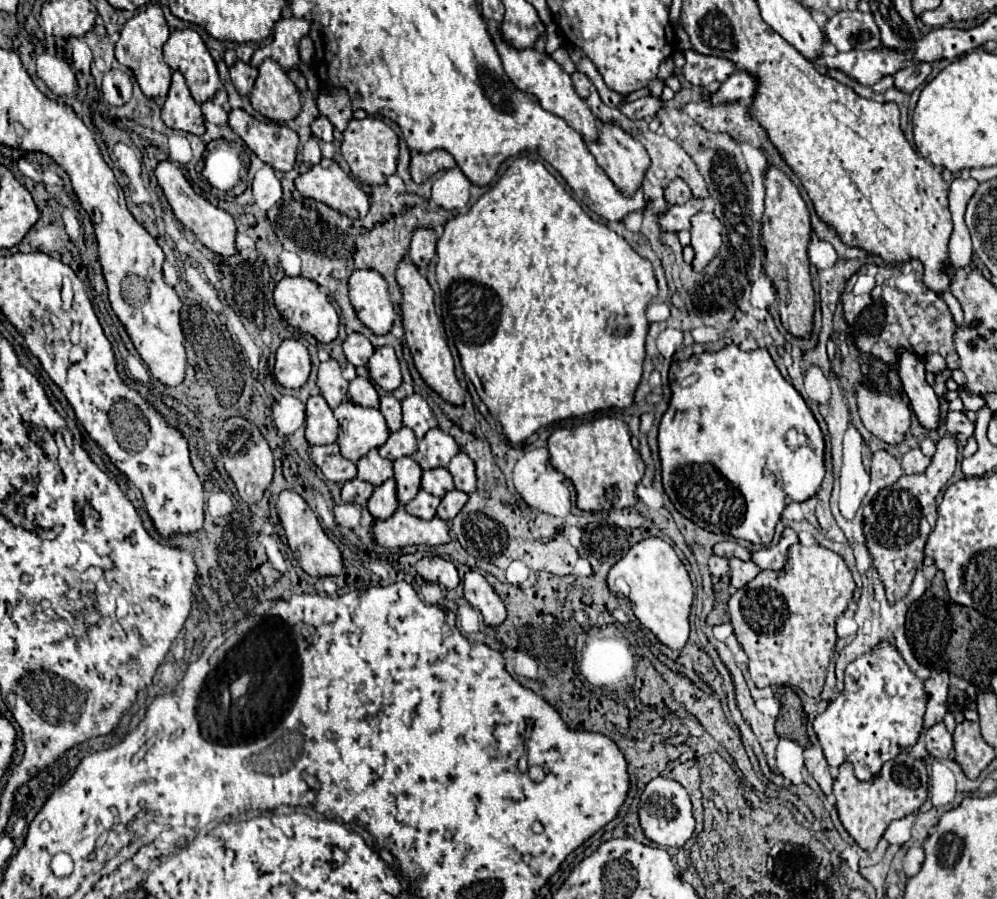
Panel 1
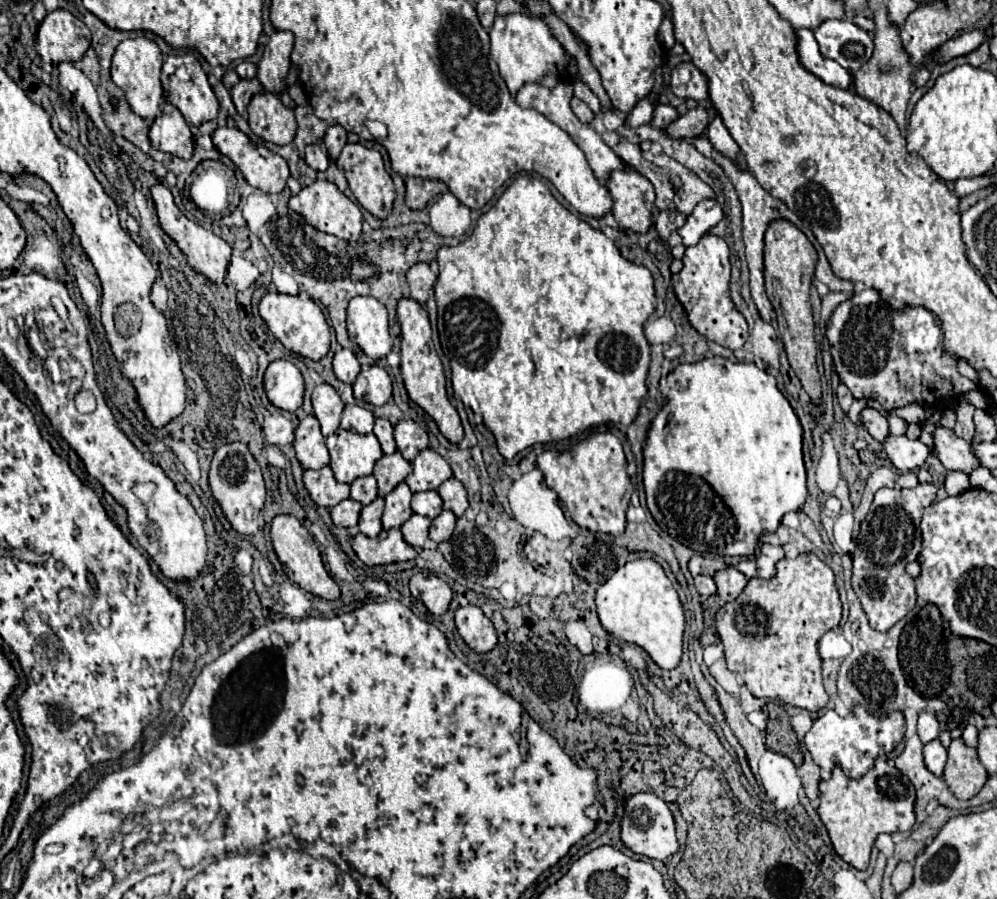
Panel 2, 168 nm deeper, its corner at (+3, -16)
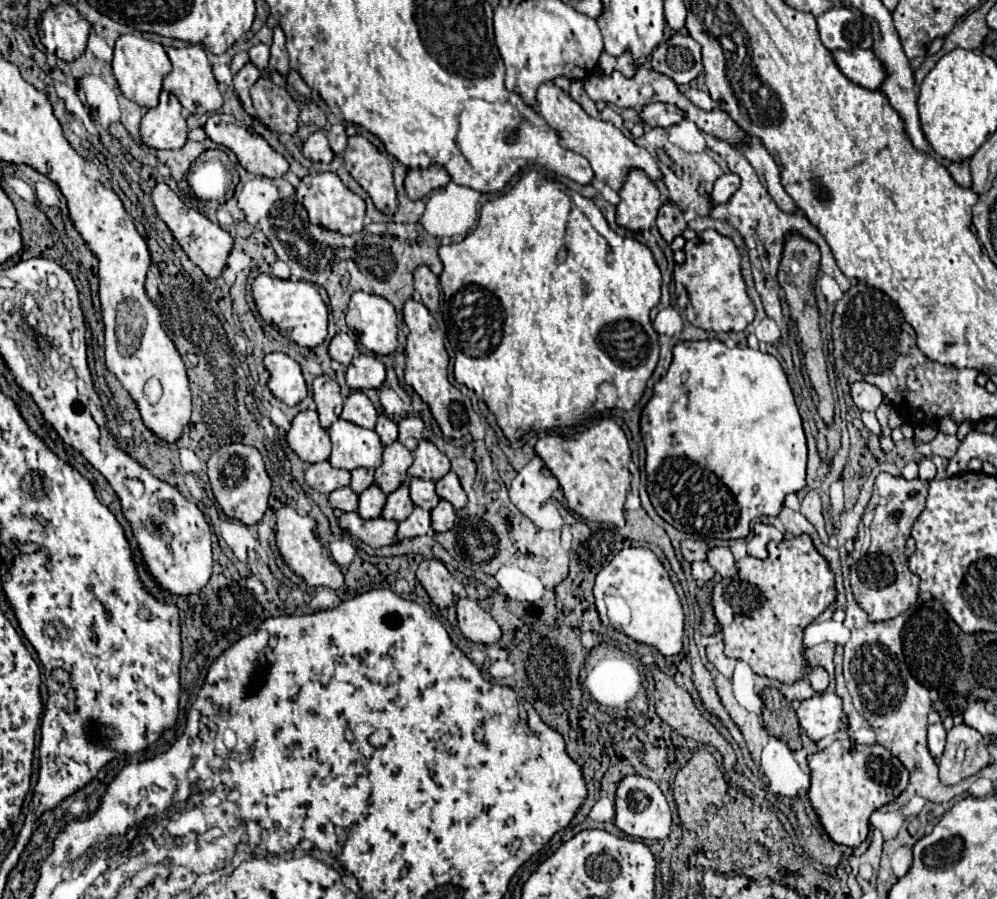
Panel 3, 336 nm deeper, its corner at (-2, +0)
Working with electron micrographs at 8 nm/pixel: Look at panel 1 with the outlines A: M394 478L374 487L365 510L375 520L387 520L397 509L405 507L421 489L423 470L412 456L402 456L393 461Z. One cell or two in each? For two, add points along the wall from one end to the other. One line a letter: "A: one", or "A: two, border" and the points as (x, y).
A: two, border (394, 478), (397, 499), (402, 506)

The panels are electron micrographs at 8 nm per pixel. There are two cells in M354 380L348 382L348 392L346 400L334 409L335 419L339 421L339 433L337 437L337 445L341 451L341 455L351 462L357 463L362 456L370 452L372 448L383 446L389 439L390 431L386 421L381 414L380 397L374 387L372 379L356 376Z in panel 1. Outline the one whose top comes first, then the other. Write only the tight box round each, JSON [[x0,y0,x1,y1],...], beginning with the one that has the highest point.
[[346,376,380,408],[334,400,390,463]]

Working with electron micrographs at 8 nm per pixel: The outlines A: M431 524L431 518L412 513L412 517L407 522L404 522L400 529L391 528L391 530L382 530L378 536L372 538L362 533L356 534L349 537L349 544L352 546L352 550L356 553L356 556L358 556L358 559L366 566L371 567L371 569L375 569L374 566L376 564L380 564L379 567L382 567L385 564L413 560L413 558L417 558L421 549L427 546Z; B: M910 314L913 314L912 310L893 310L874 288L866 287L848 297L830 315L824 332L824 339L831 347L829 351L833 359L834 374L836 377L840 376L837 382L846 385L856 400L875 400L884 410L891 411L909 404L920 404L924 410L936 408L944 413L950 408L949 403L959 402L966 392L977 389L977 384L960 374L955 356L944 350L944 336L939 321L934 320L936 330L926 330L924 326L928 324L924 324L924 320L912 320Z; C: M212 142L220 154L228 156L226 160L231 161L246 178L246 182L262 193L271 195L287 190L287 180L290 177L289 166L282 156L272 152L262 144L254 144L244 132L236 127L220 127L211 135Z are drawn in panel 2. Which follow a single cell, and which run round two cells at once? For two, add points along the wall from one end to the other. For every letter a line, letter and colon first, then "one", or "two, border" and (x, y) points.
A: two, border (399, 529), (401, 537), (407, 543), (420, 549)
B: one
C: one

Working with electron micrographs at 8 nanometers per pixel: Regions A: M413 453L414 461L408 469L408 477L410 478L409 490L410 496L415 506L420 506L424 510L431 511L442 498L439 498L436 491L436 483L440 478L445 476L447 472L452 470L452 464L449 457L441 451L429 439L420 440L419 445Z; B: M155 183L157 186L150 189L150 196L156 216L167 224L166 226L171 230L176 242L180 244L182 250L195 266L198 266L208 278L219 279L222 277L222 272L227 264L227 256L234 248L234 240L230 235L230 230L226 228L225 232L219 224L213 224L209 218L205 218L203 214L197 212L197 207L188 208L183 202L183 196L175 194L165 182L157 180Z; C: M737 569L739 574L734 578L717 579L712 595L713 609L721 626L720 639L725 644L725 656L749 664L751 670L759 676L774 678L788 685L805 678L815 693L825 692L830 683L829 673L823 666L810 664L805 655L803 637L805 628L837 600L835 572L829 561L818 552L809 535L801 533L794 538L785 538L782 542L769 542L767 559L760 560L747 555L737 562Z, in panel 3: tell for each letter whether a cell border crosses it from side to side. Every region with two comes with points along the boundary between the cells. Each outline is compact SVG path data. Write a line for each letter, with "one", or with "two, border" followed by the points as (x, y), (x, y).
A: two, border (410, 478), (416, 476), (424, 479), (433, 479), (436, 482)
B: one
C: one

